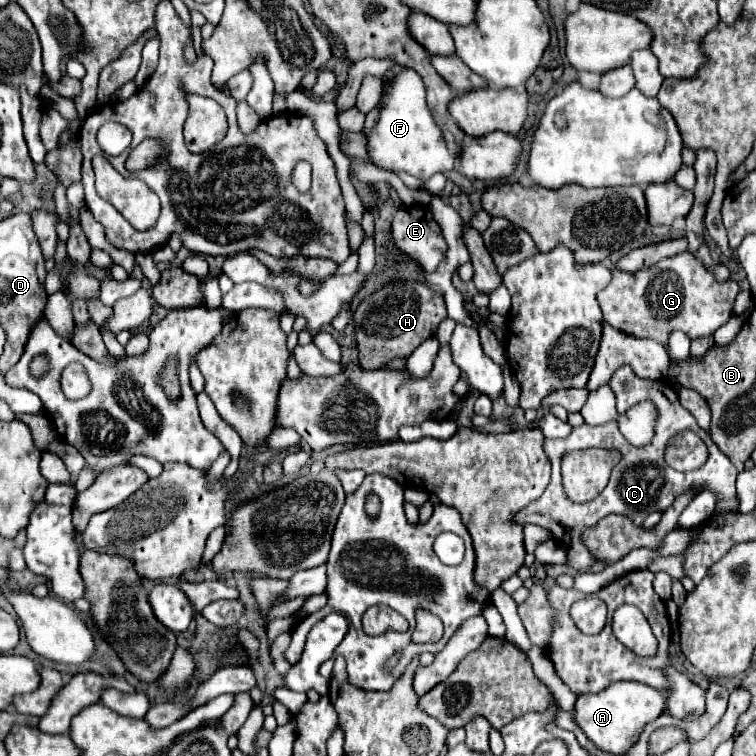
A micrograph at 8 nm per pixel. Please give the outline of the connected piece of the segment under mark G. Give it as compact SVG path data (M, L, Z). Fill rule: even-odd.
M682 252L634 274L614 268L610 284L596 298L604 320L616 330L638 338L654 338L664 344L672 330L682 330L690 338L714 334L730 320L738 292L738 282L732 278L718 282L692 252Z

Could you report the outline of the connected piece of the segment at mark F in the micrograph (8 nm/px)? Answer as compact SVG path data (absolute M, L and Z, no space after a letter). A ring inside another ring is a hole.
M402 68L396 76L390 78L388 90L382 98L378 120L372 126L372 130L366 132L366 140L372 164L376 164L382 170L406 172L426 182L432 174L454 168L454 158L448 154L442 132L438 130L426 106L424 82L410 68Z

